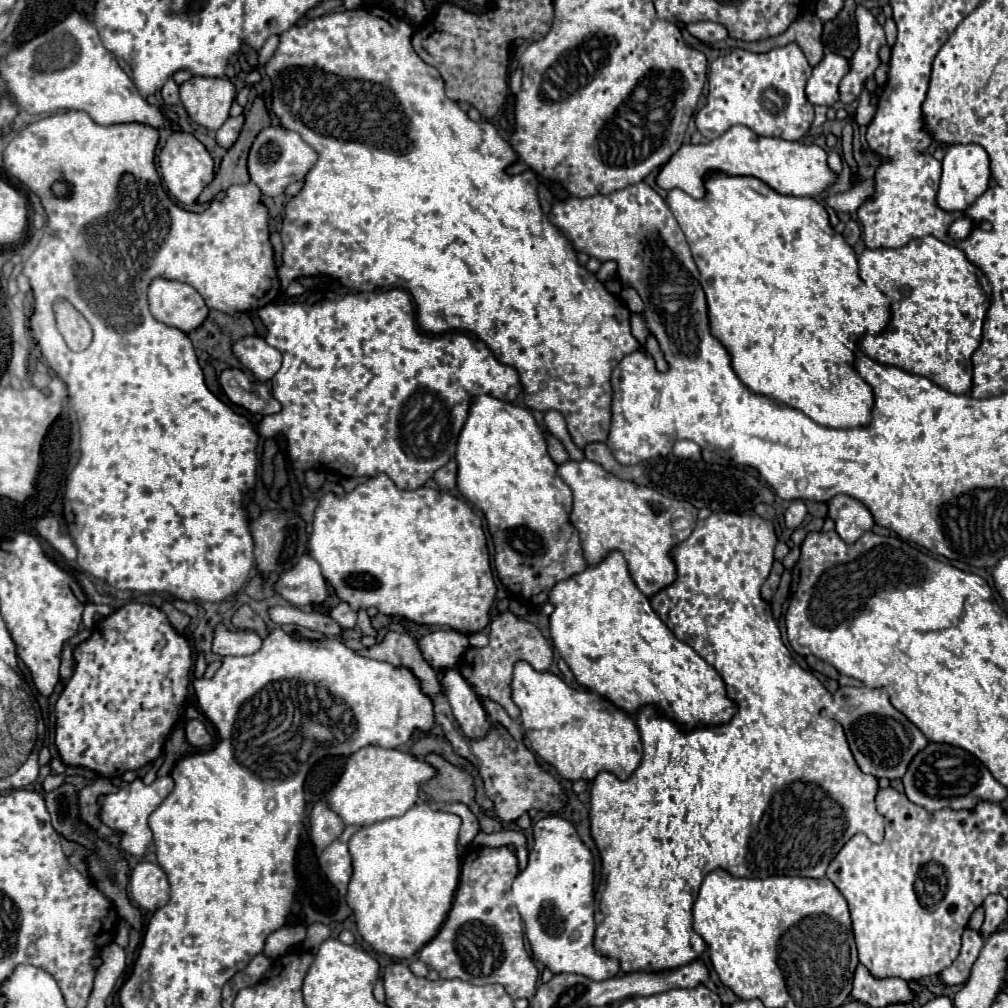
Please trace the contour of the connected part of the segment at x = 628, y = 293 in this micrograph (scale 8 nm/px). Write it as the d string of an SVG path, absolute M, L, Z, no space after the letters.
M624 287L622 293L620 293L620 297L622 297L624 303L630 307L632 313L636 313L636 315L644 313L644 303L642 303L642 299L640 299L640 295L638 295L636 289L632 289L632 287Z

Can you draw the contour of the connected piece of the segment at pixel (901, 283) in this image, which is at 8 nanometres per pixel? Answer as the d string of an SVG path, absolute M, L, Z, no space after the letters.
M936 237L914 239L900 249L866 249L858 265L862 275L874 281L874 285L890 299L892 319L884 333L872 337L866 335L860 339L858 347L862 353L872 357L882 365L894 365L908 373L928 377L938 387L944 387L950 393L970 393L972 389L972 355L982 341L982 325L986 309L992 299L992 287L986 275L968 261L962 249L948 245Z

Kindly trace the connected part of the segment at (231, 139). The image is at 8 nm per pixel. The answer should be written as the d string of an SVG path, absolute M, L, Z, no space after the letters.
M244 115L228 117L228 121L226 121L226 123L218 129L218 133L216 133L216 141L218 141L218 145L230 149L230 147L236 143L242 125L244 125Z

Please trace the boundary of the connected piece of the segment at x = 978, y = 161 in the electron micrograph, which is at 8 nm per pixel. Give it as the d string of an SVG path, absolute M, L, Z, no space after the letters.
M952 145L948 147L942 159L942 179L936 203L944 211L964 211L988 189L988 181L990 181L988 153L980 145Z

